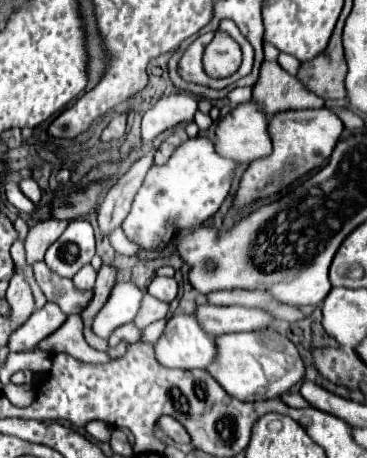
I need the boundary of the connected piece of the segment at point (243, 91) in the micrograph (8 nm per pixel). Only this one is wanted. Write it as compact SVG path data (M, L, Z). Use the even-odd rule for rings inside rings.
M234 88L228 94L228 100L234 104L242 104L242 102L248 102L250 96L252 96L252 88Z

